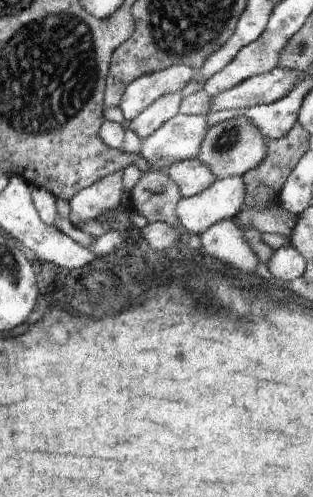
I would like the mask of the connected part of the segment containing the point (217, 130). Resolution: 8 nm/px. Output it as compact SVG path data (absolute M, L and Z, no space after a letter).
M238 114L235 118L224 120L207 130L198 159L210 168L216 179L246 175L266 159L267 140L247 117Z

